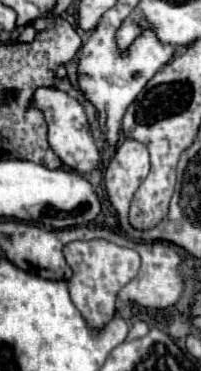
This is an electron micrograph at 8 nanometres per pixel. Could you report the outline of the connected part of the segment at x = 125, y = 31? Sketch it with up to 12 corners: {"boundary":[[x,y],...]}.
{"boundary":[[133,16],[121,24],[115,34],[119,52],[127,52],[139,34]]}

